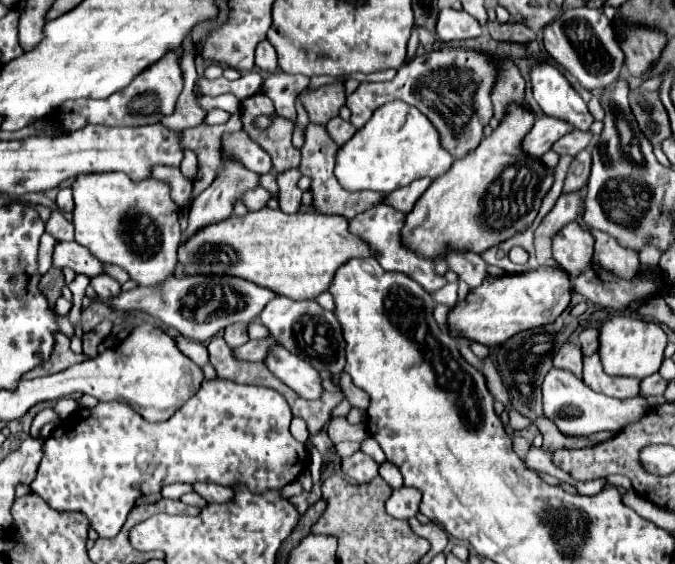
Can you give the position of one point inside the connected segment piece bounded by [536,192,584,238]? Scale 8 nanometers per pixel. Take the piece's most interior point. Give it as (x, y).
(569, 206)

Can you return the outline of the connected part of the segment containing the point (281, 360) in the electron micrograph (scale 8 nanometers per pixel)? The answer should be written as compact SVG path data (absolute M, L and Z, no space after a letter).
M276 346L272 354L266 358L268 368L274 376L278 376L288 388L292 388L302 398L314 400L322 394L322 378L320 372L310 366L310 362L304 362L298 354L288 352L282 346Z

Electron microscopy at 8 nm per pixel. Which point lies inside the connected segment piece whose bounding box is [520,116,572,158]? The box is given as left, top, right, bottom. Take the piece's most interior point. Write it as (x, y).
(546, 130)

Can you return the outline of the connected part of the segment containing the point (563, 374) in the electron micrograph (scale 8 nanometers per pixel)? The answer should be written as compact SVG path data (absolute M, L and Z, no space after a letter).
M552 368L544 382L542 382L542 396L544 396L544 416L548 416L562 434L570 436L590 436L602 430L620 432L628 422L636 422L644 410L650 410L646 398L636 396L628 398L628 402L620 402L620 398L608 398L604 394L594 392L588 388L580 378L576 378L572 372Z

